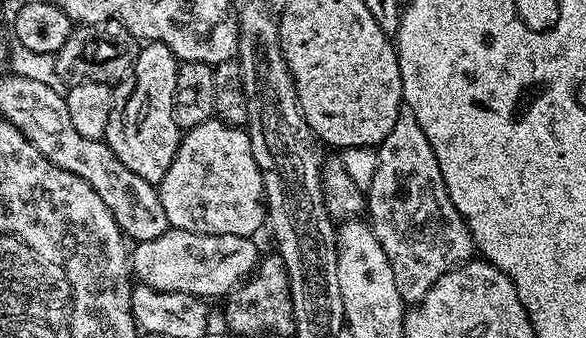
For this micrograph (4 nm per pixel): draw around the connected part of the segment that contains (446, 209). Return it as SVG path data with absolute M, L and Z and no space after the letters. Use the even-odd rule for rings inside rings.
M406 105L401 106L394 129L386 133L376 156L378 169L366 192L366 215L372 232L386 249L398 293L405 304L415 305L444 274L473 258L472 234L458 209L454 209L450 193L446 193L438 157L434 157L418 117Z

